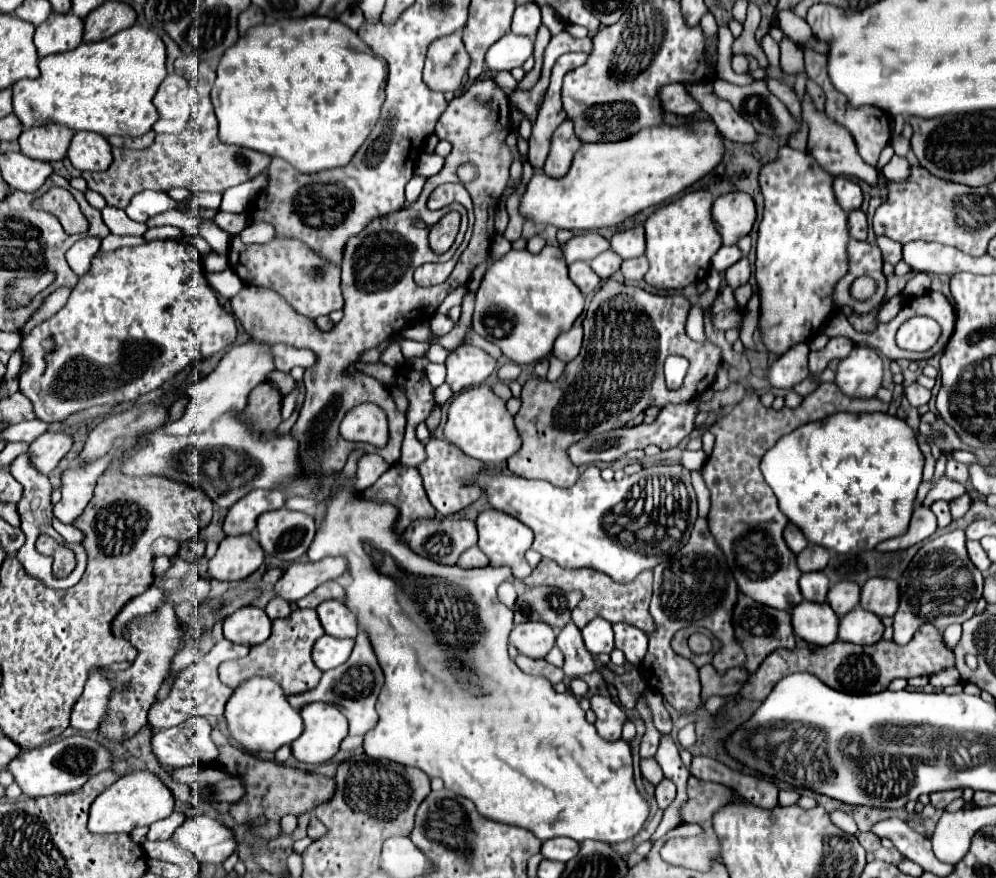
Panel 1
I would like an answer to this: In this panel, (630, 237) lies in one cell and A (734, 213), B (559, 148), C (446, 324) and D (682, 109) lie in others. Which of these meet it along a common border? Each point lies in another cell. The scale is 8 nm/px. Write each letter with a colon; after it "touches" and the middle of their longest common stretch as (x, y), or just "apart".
A: apart
B: apart
C: apart
D: apart

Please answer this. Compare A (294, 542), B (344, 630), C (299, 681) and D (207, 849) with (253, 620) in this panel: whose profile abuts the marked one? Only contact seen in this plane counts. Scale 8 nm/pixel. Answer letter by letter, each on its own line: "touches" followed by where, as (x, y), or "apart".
A: apart
B: apart
C: touches (267, 637)
D: apart

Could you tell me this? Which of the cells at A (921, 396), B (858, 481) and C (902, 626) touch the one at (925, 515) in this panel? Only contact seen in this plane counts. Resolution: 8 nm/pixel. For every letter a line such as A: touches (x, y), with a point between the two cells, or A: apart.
A: apart
B: touches (900, 534)
C: touches (930, 537)

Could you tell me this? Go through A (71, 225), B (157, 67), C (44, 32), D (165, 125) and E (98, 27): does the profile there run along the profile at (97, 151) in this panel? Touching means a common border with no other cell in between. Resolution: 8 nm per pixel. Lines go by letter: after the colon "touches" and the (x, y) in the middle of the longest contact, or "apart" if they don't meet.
A: apart
B: touches (93, 132)
C: apart
D: apart
E: apart

